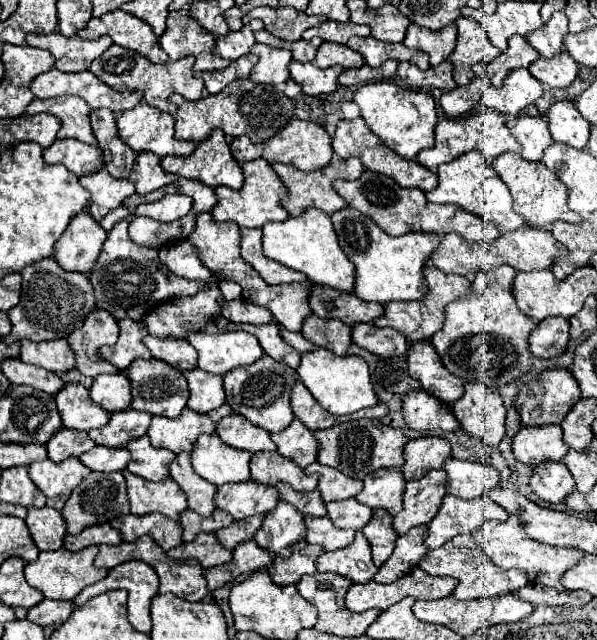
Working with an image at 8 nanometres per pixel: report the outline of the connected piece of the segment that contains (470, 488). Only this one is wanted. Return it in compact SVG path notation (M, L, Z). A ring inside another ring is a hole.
M447 459L443 465L447 473L447 493L463 499L479 499L491 489L499 487L499 473L493 465L471 463L461 459Z

